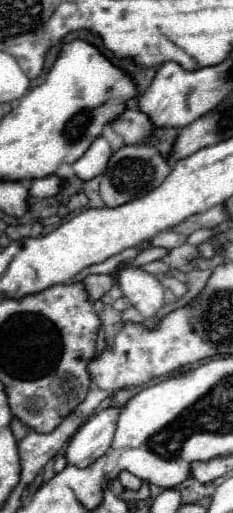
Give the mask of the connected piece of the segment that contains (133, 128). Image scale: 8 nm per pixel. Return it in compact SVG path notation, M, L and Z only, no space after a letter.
M127 109L117 121L111 123L111 129L117 131L125 143L145 143L155 131L151 119L139 109Z

